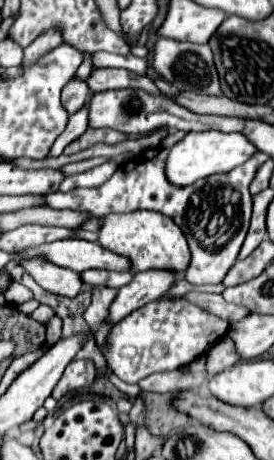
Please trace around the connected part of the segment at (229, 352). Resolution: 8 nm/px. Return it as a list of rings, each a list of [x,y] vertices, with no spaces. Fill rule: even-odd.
[[[223,337],[207,355],[207,373],[209,377],[213,373],[219,373],[227,367],[233,367],[235,363],[239,363],[239,355],[235,351],[235,343],[229,337]]]

